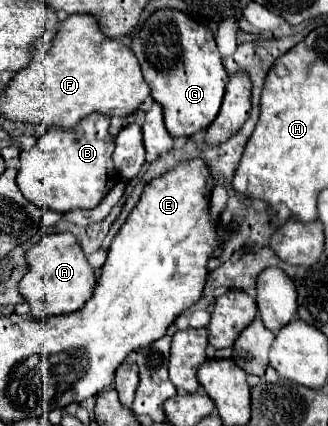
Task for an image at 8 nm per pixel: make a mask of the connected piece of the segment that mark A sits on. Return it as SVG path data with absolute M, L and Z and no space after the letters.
M70 232L64 234L46 234L36 246L26 252L28 274L20 280L20 294L32 308L32 316L36 320L44 320L50 316L62 316L80 310L94 292L96 272L88 264L80 244Z

